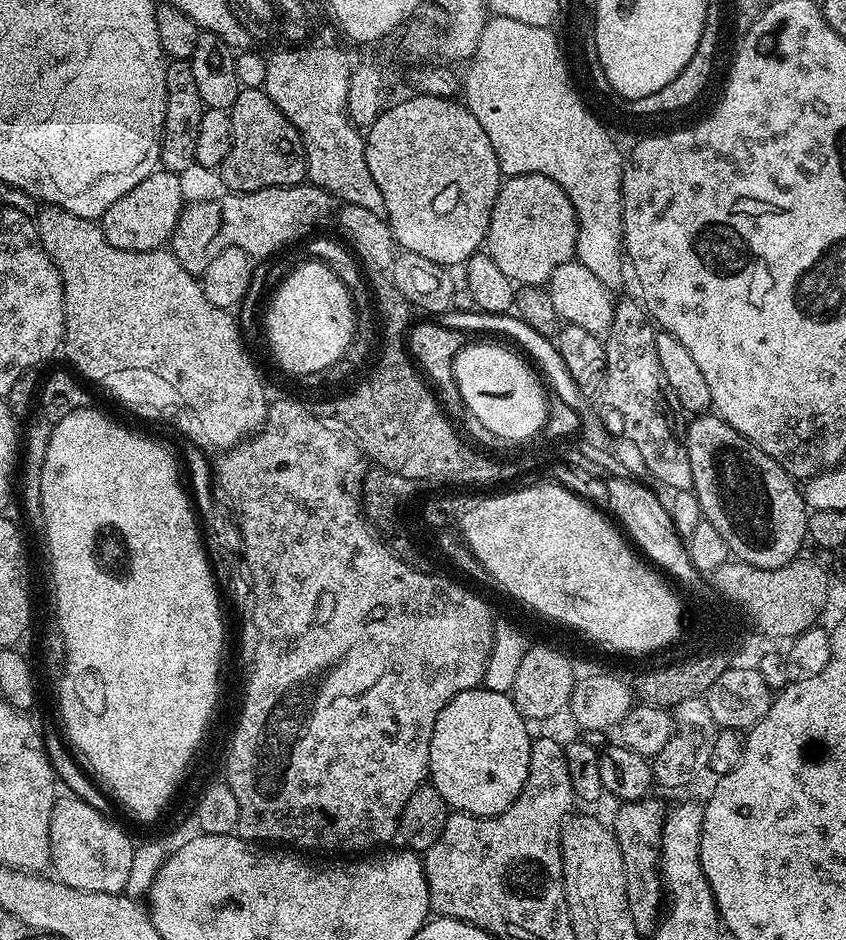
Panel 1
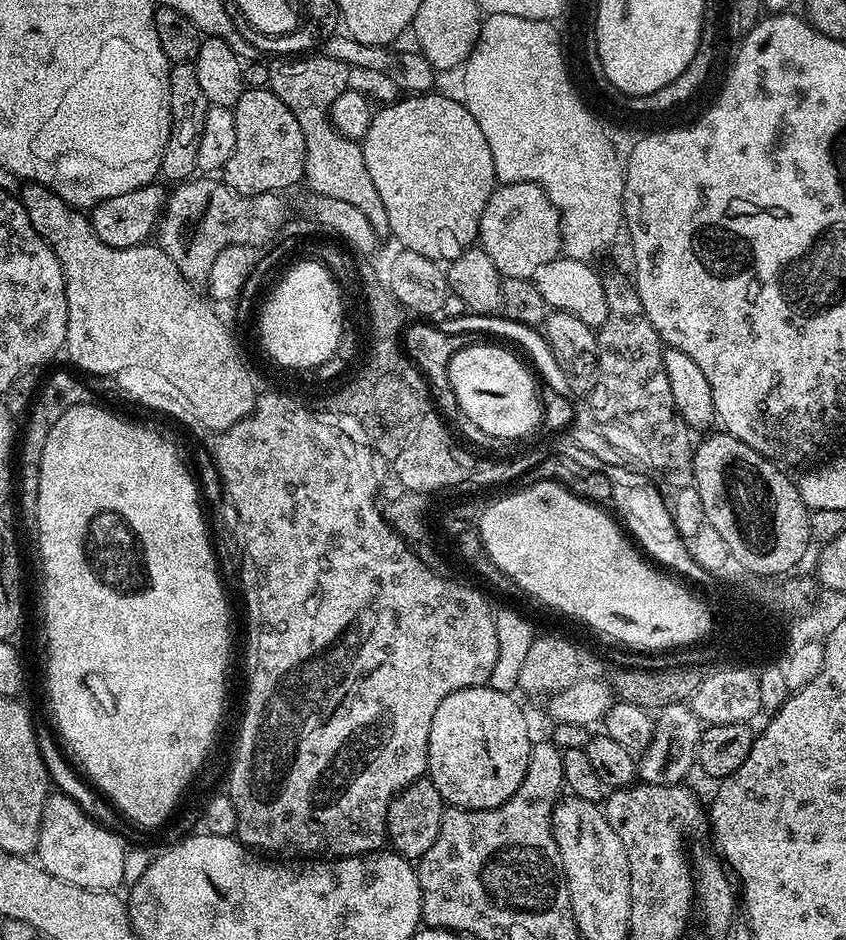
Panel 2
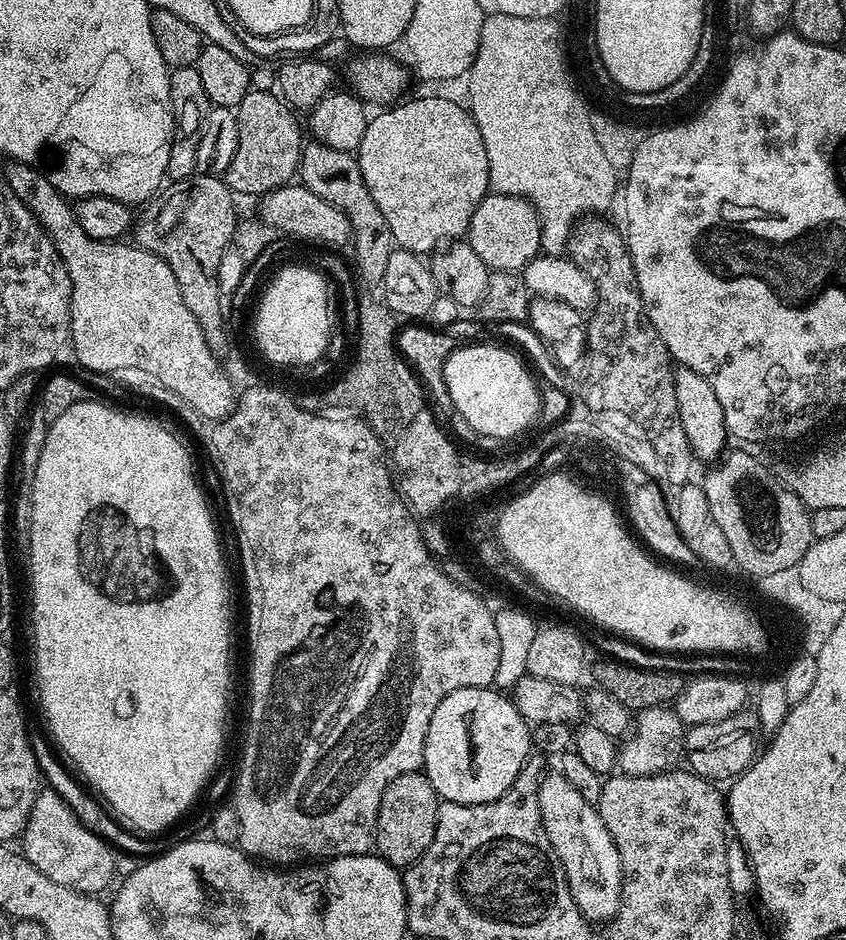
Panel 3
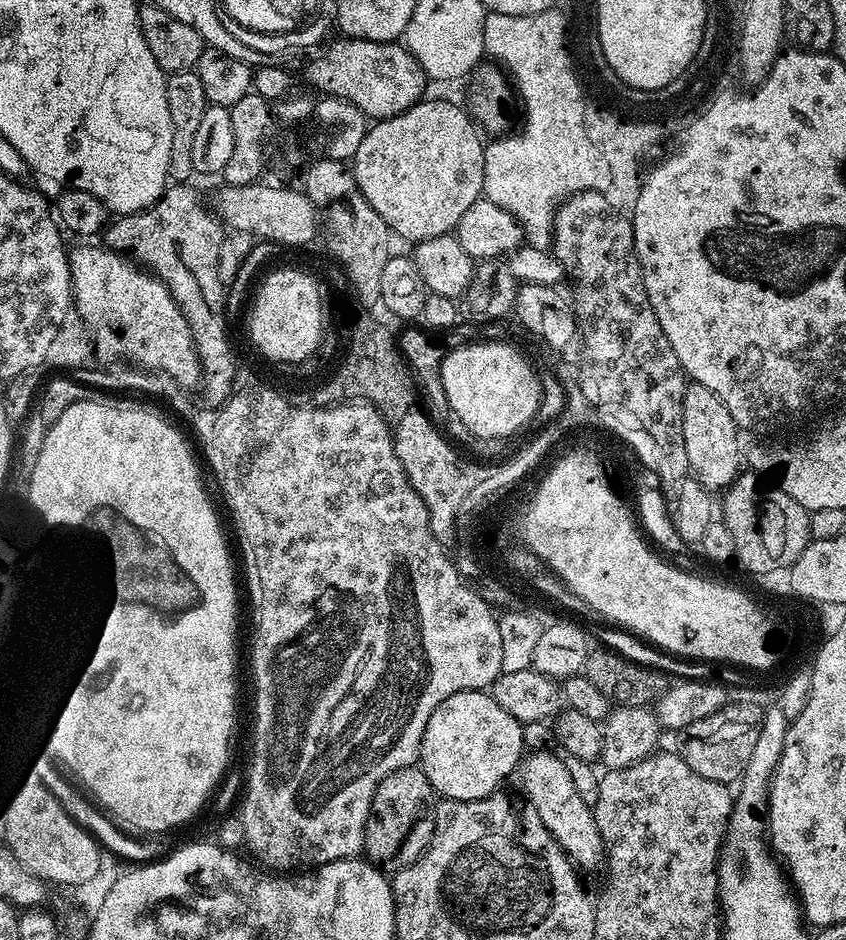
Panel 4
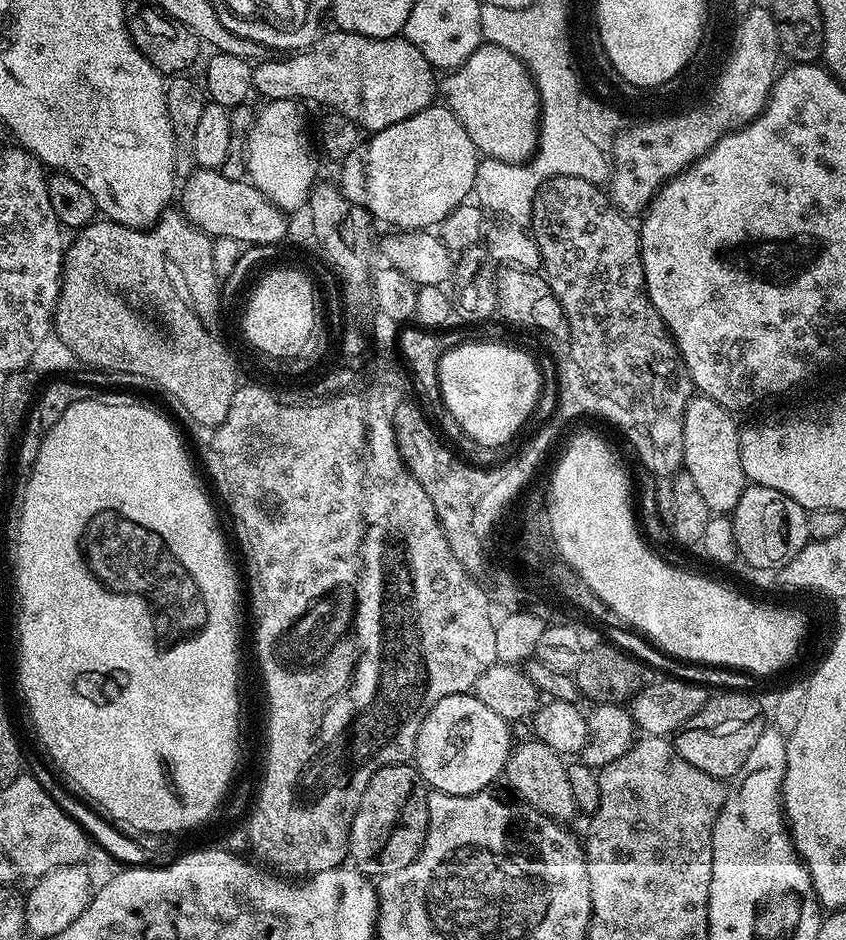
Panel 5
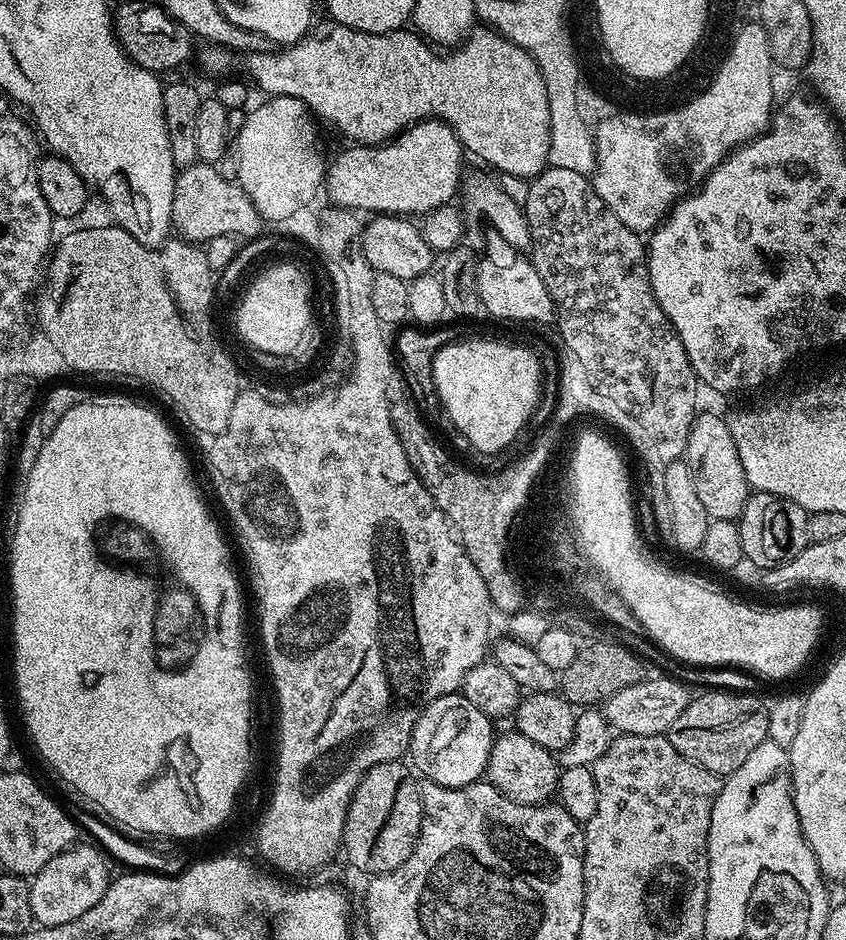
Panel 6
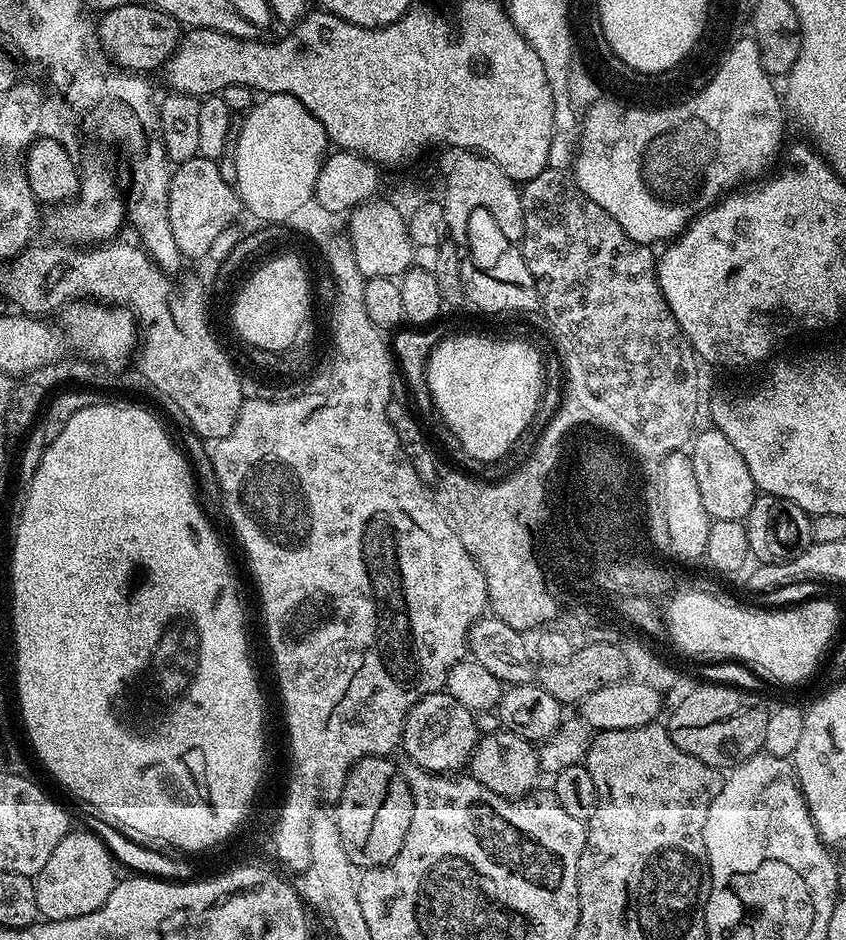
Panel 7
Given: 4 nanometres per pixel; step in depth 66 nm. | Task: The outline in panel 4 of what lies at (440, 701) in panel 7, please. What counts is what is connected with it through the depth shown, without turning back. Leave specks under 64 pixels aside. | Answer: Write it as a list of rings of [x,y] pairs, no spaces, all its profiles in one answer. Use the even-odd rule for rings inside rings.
[[[487,691],[459,692],[446,698],[446,702],[442,702],[438,710],[430,714],[430,722],[426,722],[426,730],[422,734],[418,764],[432,783],[433,793],[439,794],[443,799],[481,800],[497,791],[501,787],[500,783],[511,772],[513,775],[517,771],[526,752],[524,732],[525,725],[506,714],[506,710],[502,710],[502,706],[498,706],[498,702],[494,702]]]

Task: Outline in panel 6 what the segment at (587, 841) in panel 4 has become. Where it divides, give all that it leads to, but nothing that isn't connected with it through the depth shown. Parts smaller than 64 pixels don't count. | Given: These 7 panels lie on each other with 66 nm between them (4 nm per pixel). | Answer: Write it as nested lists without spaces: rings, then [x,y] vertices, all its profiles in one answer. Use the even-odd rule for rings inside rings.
[[[509,730],[505,736],[497,735],[492,741],[488,759],[487,783],[493,784],[499,792],[515,804],[543,804],[557,795],[561,769],[558,760],[538,742],[530,742],[523,734]]]

